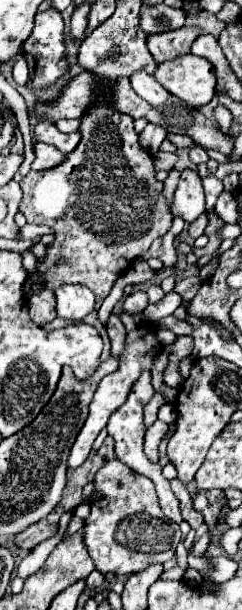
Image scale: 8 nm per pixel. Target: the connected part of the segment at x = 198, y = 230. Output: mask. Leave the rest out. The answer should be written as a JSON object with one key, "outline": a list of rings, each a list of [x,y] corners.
{"outline":[[[202,214],[202,218],[194,220],[194,222],[188,226],[188,234],[190,234],[192,238],[198,238],[198,236],[202,236],[202,234],[204,234],[204,228],[206,228],[206,224],[208,224],[208,214]]]}

